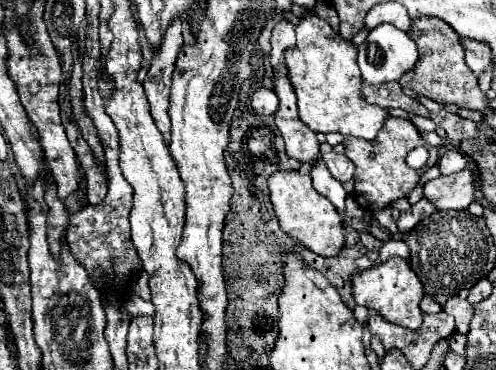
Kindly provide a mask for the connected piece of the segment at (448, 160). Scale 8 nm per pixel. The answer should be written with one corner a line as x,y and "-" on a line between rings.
446,150
440,156
440,172
444,176
454,174
454,172
460,172
462,168
466,168
466,164
468,164
466,156
462,152
456,152
456,150

